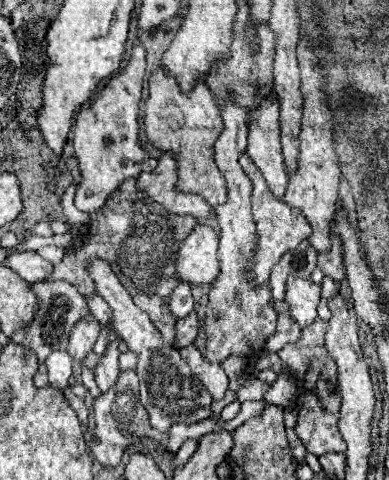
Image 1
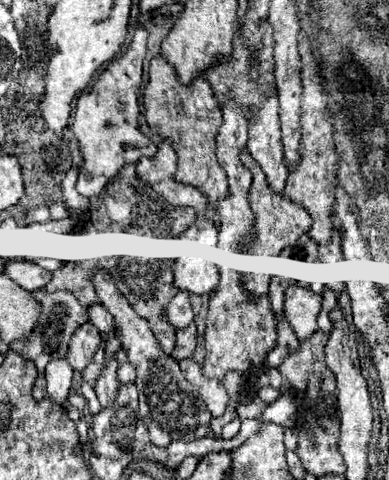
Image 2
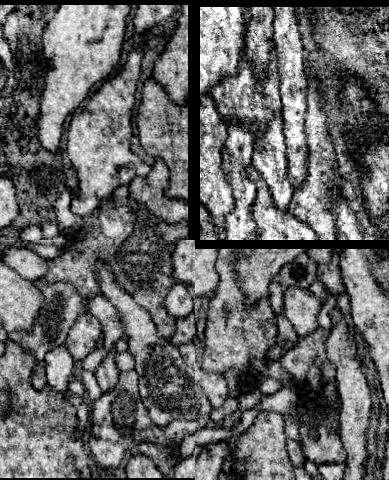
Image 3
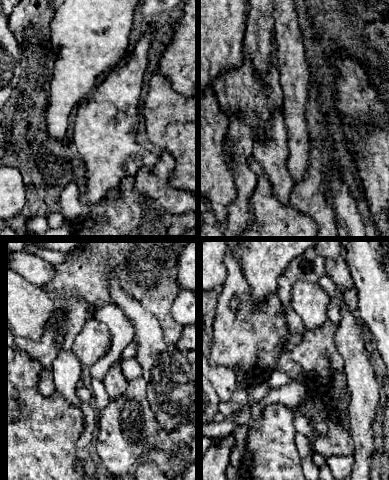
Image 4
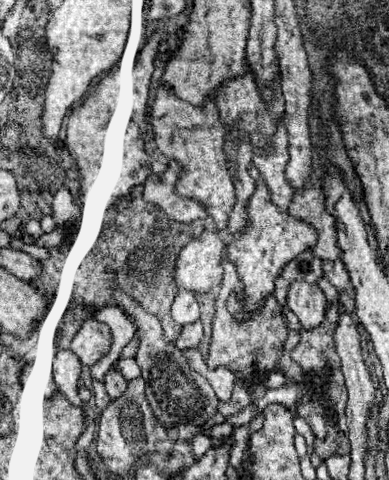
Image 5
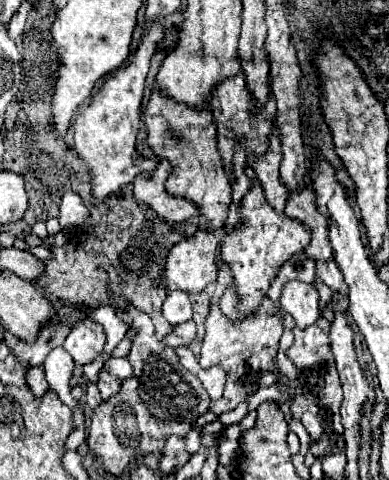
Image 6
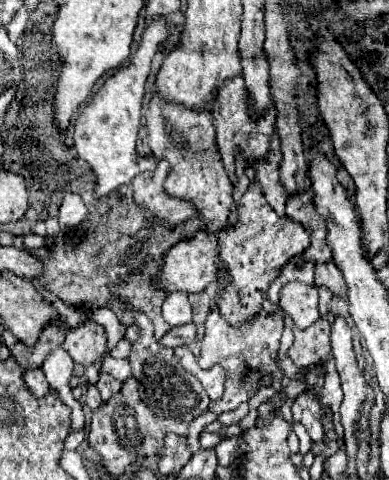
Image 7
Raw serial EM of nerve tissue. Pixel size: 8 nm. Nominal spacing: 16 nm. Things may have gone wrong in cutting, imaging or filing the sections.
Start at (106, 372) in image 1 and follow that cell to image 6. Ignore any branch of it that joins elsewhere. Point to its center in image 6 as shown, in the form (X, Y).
(109, 386)

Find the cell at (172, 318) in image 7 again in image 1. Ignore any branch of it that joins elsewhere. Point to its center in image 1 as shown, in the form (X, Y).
(181, 305)

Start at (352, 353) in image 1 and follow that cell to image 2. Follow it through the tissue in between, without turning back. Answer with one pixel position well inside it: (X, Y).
(356, 408)

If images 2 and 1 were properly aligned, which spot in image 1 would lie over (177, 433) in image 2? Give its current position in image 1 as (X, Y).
(177, 416)

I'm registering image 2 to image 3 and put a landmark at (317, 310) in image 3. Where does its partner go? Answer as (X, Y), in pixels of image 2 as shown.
(317, 312)

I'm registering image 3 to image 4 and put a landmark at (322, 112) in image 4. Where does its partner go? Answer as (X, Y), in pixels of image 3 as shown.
(321, 122)

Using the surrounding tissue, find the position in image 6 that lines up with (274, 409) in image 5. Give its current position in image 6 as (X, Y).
(267, 407)

